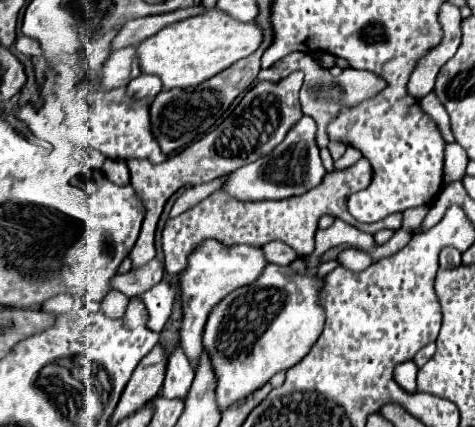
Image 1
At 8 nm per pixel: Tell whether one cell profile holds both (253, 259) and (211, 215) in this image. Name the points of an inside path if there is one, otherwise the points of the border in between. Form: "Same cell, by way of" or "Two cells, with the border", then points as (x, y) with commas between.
Two cells, with the border (179, 279), (180, 275), (187, 269), (189, 256), (205, 240), (217, 240), (217, 242), (220, 242), (225, 246), (251, 245), (262, 247)

